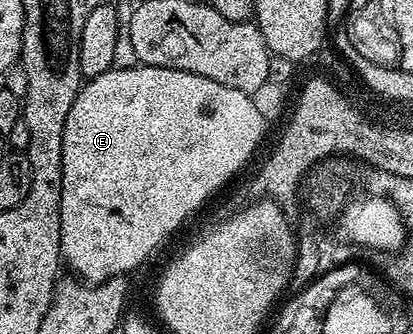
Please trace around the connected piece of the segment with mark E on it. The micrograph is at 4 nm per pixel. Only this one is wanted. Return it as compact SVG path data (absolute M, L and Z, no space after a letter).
M134 65L101 73L96 79L88 79L82 84L69 109L69 117L65 121L65 137L63 138L63 176L61 177L61 249L62 262L76 271L84 284L98 285L107 279L126 276L126 271L135 271L218 187L223 187L247 162L251 154L259 147L263 139L265 120L257 113L250 94L246 91L229 89L229 85L217 85L217 81L209 81L209 77L194 75L188 71L178 71L168 67L148 67Z

